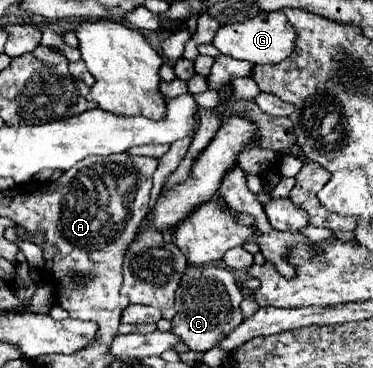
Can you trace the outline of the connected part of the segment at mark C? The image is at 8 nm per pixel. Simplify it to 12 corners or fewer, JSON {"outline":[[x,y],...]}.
{"outline":[[187,267],[171,333],[209,351],[243,321],[225,267]]}

